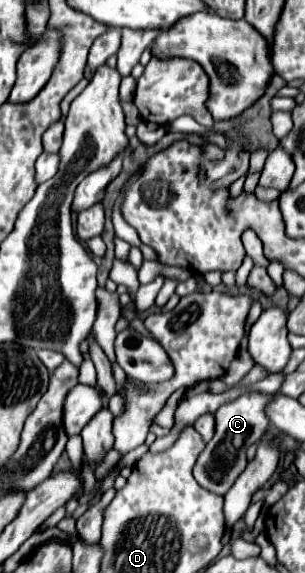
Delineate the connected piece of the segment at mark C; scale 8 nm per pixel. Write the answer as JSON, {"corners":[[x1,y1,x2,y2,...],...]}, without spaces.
{"corners":[[247,393,237,401,217,409,215,435,205,445,193,467,193,477,201,487,217,495,225,495,233,487,237,477,247,467,247,449,253,443,257,443,269,427,269,419,265,419,265,403,269,403,269,397,271,395,263,395,263,393]]}

